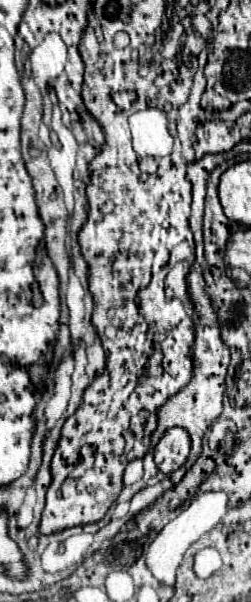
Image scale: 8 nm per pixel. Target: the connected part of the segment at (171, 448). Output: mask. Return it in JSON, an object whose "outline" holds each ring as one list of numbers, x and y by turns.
{"outline":[[170,428,154,448,154,462,162,474,178,470,190,454,190,436,184,428]]}

